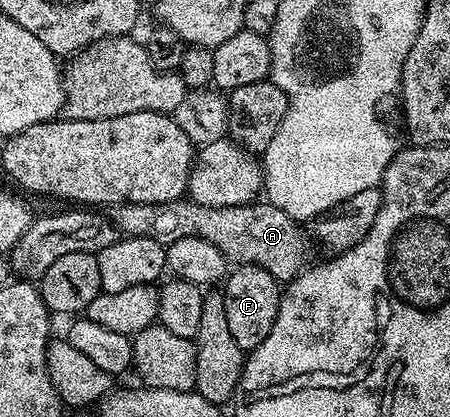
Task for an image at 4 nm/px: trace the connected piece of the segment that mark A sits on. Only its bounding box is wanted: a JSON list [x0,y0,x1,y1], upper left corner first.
[110,200,309,284]

